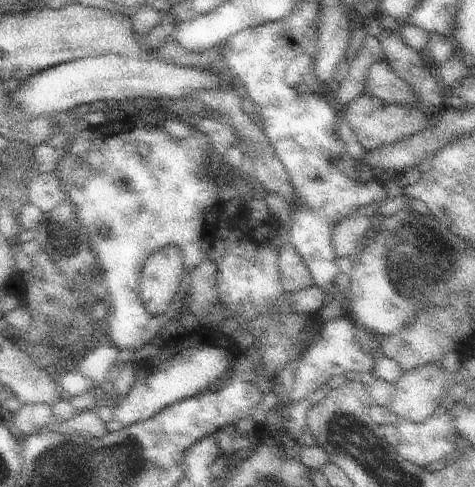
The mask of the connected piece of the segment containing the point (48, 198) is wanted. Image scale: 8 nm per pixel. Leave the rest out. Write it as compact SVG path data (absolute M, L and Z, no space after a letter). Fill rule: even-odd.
M57 172L41 174L41 176L33 174L27 196L29 196L27 202L37 206L43 214L53 212L65 200L65 192L63 192L63 186L61 186Z

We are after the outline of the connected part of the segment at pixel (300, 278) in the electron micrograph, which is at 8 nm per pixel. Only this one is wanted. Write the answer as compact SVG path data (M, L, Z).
M289 240L283 244L279 254L279 284L283 286L285 292L291 294L311 288L315 284L307 264L299 256L299 252L291 246Z

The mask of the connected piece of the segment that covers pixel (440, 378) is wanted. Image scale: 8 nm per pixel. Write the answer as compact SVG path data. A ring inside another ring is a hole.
M421 366L401 374L395 382L395 396L391 410L399 420L421 424L425 422L443 400L447 386L445 370L437 366Z

